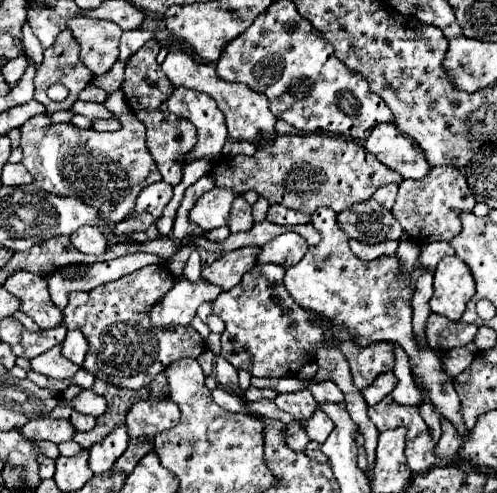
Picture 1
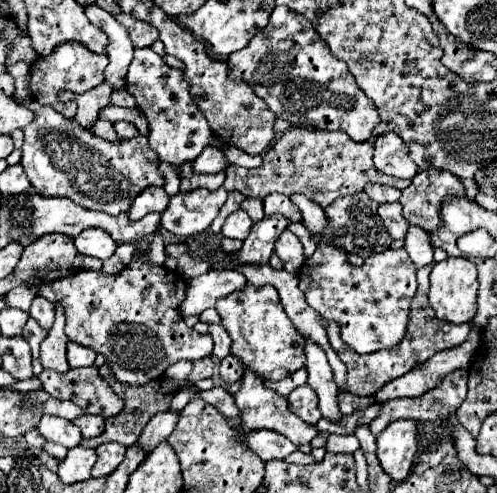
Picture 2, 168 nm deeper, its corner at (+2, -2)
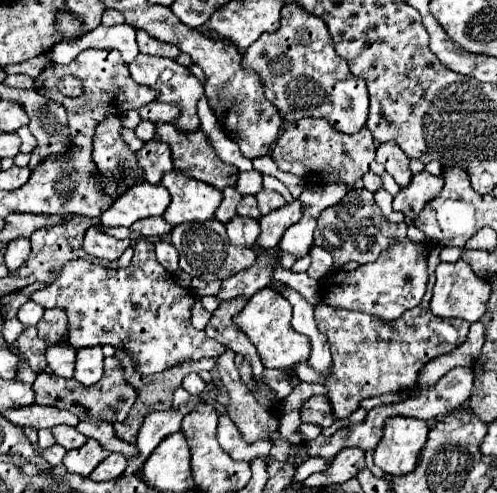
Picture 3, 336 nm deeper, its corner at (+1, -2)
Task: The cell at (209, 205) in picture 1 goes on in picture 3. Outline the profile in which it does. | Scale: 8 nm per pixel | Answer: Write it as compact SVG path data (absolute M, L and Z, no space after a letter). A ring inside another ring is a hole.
M177 169L165 173L161 185L171 193L171 203L163 213L169 225L211 219L223 201L219 189L213 189L211 185L197 181Z

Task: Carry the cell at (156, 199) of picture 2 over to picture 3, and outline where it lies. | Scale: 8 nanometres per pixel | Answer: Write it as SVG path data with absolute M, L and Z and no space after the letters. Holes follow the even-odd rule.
M141 183L117 197L113 207L103 213L101 223L105 227L131 227L139 219L163 215L169 201L171 195L163 185Z

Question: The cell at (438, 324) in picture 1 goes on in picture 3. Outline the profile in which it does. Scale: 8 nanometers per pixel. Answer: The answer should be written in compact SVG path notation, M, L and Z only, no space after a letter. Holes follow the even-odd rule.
M433 243L429 251L429 285L427 293L421 301L421 305L413 307L411 311L403 313L395 321L383 321L375 315L359 313L359 311L347 311L347 309L335 309L327 303L315 305L315 321L317 327L327 335L331 345L331 369L329 373L315 371L307 361L301 361L295 365L295 373L301 381L307 383L319 383L325 385L329 391L329 401L333 405L333 411L339 419L349 417L353 411L359 409L359 403L363 399L385 395L391 391L407 391L417 385L421 369L435 357L449 353L455 345L463 343L469 331L469 323L463 319L451 319L451 327L455 329L453 337L447 337L443 329L443 319L437 319L429 311L429 299L435 283L435 267L441 263L439 253L445 245Z

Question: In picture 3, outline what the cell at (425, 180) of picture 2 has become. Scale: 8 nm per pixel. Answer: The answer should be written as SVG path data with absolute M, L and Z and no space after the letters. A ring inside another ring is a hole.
M421 171L421 173L413 175L411 183L395 195L393 209L401 211L405 217L413 219L433 197L437 197L437 193L441 193L441 189L443 189L441 177Z

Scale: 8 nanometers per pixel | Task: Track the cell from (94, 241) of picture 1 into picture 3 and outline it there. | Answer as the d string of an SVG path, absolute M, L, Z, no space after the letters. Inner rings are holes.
M95 227L87 229L85 233L85 243L83 243L83 251L99 257L99 259L109 259L109 261L117 261L121 257L121 253L131 245L129 239L115 239Z

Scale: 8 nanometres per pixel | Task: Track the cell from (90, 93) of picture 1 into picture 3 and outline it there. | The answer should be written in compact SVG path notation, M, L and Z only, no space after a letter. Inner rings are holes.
M149 103L141 109L137 109L141 119L149 119L149 121L155 121L155 123L171 123L175 121L175 117L181 115L181 109L177 105L167 105L167 103Z

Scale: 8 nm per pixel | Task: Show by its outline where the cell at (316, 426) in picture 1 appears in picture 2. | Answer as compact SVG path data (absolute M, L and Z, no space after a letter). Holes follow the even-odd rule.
M330 433L326 437L326 451L330 453L354 453L358 449L358 439L354 435L336 435L336 433Z

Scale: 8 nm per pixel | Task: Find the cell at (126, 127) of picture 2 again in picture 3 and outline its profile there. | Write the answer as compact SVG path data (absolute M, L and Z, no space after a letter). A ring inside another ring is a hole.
M141 121L139 125L137 125L137 129L135 129L135 133L137 133L137 137L141 137L143 141L149 141L149 139L153 139L155 135L155 129L157 129L157 125L155 123L151 123L151 121Z

